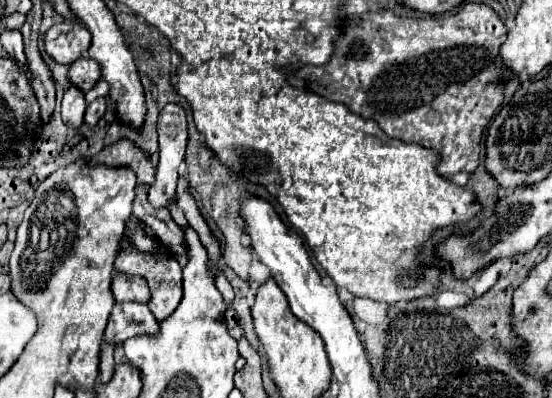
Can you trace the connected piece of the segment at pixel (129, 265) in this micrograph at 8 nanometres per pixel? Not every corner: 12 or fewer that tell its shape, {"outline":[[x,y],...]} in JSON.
{"outline":[[127,240],[115,270],[143,276],[161,322],[179,306],[181,266],[163,242],[139,252]]}

